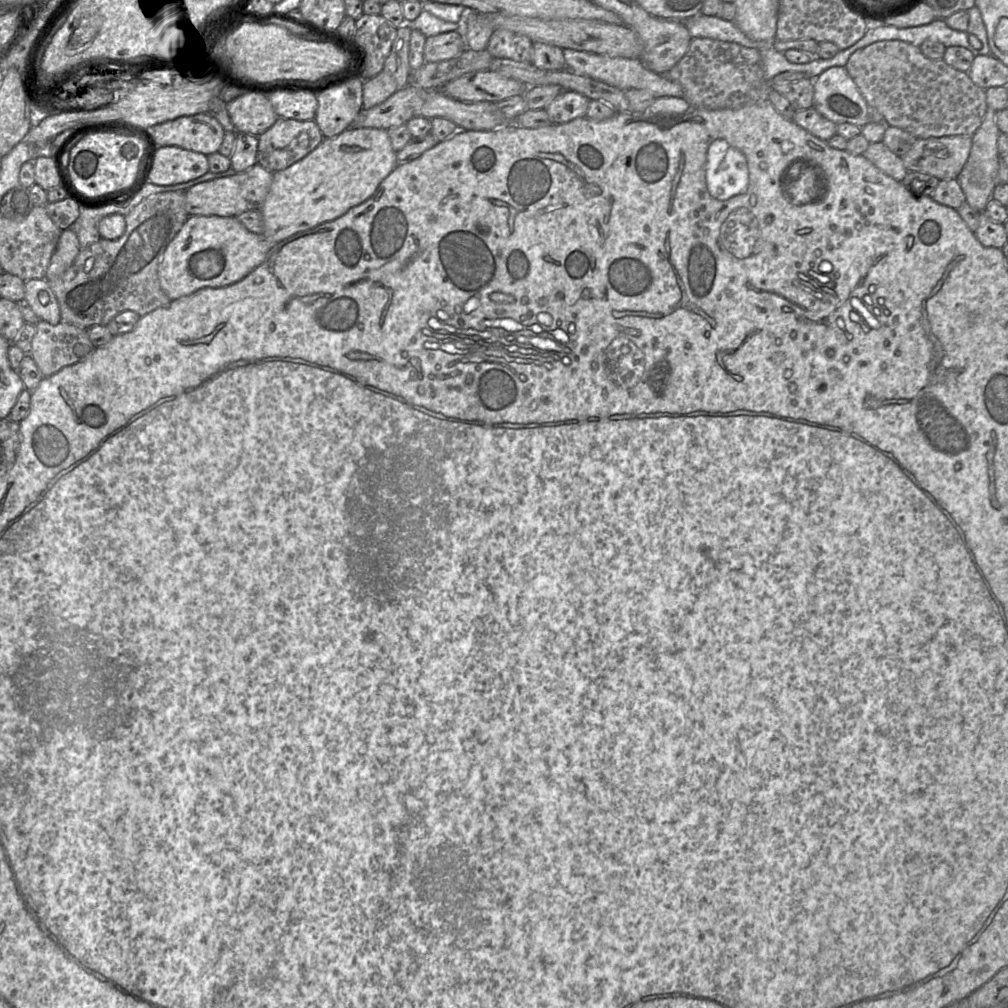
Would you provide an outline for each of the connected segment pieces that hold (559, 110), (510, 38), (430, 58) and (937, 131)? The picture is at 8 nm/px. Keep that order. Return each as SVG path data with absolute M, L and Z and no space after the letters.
M562 91L548 106L546 110L551 122L554 124L567 123L576 118L586 117L590 99L575 91Z
M506 29L494 30L486 49L494 58L508 58L518 62L532 63L532 40Z
M461 29L426 37L424 45L425 62L439 62L458 56L466 49Z
M901 40L877 41L858 49L849 57L845 68L870 110L878 113L886 125L898 127L916 139L952 135L973 136L987 110L985 89L977 86L967 72L953 68L943 59L929 59L919 47Z

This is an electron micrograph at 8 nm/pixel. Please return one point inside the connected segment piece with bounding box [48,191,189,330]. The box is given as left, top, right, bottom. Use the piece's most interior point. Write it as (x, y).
(108, 277)

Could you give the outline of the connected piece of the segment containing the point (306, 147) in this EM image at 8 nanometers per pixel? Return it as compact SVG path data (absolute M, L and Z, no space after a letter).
M278 118L258 136L257 163L270 172L284 170L308 155L323 139L314 120Z

